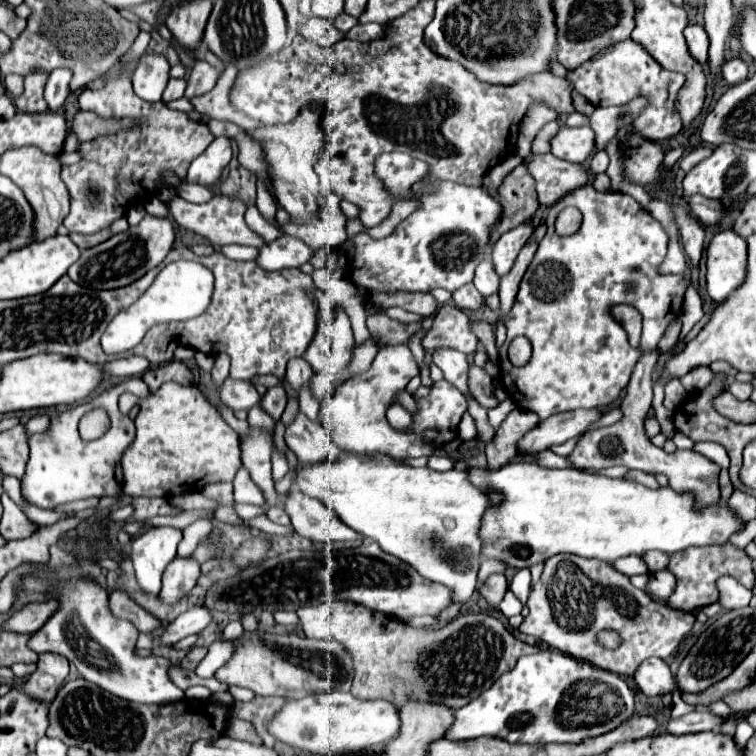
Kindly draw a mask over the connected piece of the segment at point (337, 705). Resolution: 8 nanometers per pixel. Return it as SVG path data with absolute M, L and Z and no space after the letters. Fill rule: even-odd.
M343 691L317 693L297 701L289 701L273 717L269 727L271 735L277 741L305 749L309 753L321 753L321 755L353 753L371 745L379 745L379 743L385 745L387 741L397 737L399 729L401 729L399 709L393 703L385 699L363 701Z

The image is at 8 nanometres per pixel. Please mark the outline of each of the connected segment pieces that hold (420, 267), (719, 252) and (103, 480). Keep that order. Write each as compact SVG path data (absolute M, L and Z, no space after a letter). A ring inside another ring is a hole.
M451 181L433 183L431 191L419 199L421 207L413 211L401 225L385 239L371 239L367 233L355 235L355 261L351 267L351 279L361 287L373 291L423 291L429 293L433 289L457 291L461 285L473 281L473 273L479 261L483 261L485 251L491 245L491 231L501 221L503 207L499 199L485 193L481 187L455 185Z
M731 229L713 237L707 247L707 293L715 303L725 301L745 281L747 241Z
M127 379L115 385L113 389L107 389L105 393L97 395L95 399L75 405L63 411L59 417L51 419L51 427L47 433L31 435L29 439L31 457L27 461L27 471L21 481L21 493L31 505L41 507L41 509L53 509L55 505L63 505L73 499L121 495L121 485L123 485L121 455L127 449L127 445L135 439L133 419L129 415L123 415L117 407L121 393L133 393L145 399L149 397L149 387L143 383L143 379ZM97 407L107 411L111 419L111 427L101 439L83 441L77 431L79 419Z

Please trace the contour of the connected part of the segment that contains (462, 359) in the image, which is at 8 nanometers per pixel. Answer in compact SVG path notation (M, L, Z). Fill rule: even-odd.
M437 349L433 353L433 363L445 373L445 379L453 383L465 397L471 397L467 381L469 381L469 361L467 355L453 349Z

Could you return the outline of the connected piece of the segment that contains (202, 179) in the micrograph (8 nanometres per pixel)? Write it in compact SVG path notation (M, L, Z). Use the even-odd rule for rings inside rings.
M215 137L215 141L191 163L185 179L189 183L213 185L219 181L229 161L231 161L231 141L227 137Z

